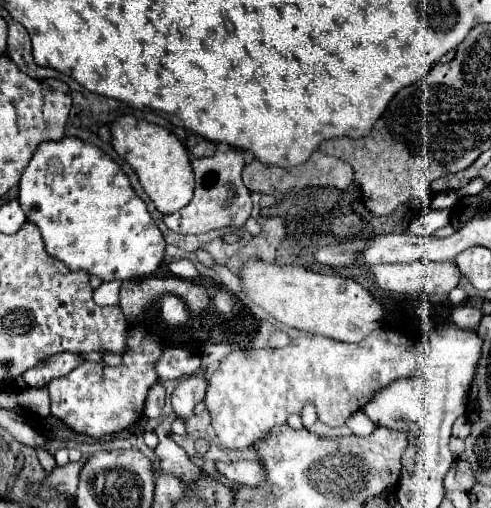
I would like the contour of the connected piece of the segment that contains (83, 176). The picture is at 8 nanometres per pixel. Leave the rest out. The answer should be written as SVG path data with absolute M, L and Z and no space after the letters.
M76 137L40 143L18 183L18 203L26 219L38 225L46 251L70 269L84 269L88 275L98 275L102 281L124 281L148 277L162 263L166 243L158 225L150 217L144 201L130 187L120 165L92 143Z

